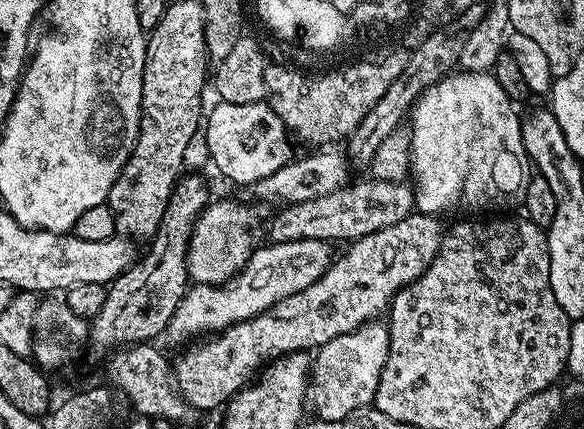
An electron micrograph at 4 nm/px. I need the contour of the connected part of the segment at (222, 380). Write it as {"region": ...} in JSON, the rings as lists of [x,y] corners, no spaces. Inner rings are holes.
{"region":[[[413,212],[393,227],[382,228],[381,231],[362,236],[353,241],[347,247],[349,250],[341,258],[339,255],[324,275],[314,284],[310,284],[310,288],[294,296],[286,296],[286,300],[276,302],[269,313],[259,314],[256,318],[227,326],[215,336],[192,344],[197,346],[190,347],[174,362],[174,381],[180,389],[180,395],[188,401],[193,411],[216,409],[219,411],[227,407],[234,395],[239,394],[245,386],[249,385],[253,375],[269,360],[285,354],[315,351],[321,346],[330,344],[330,340],[338,336],[346,336],[346,332],[354,332],[359,326],[365,326],[367,322],[379,319],[380,313],[383,310],[385,313],[391,307],[396,294],[405,286],[418,281],[429,264],[435,260],[438,246],[434,238],[432,242],[432,222],[434,222],[433,215]]]}

